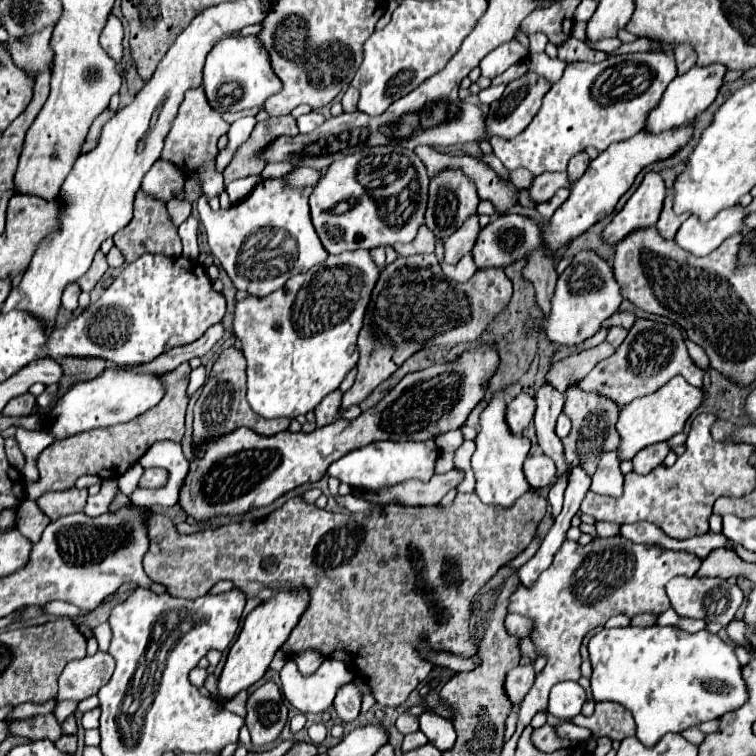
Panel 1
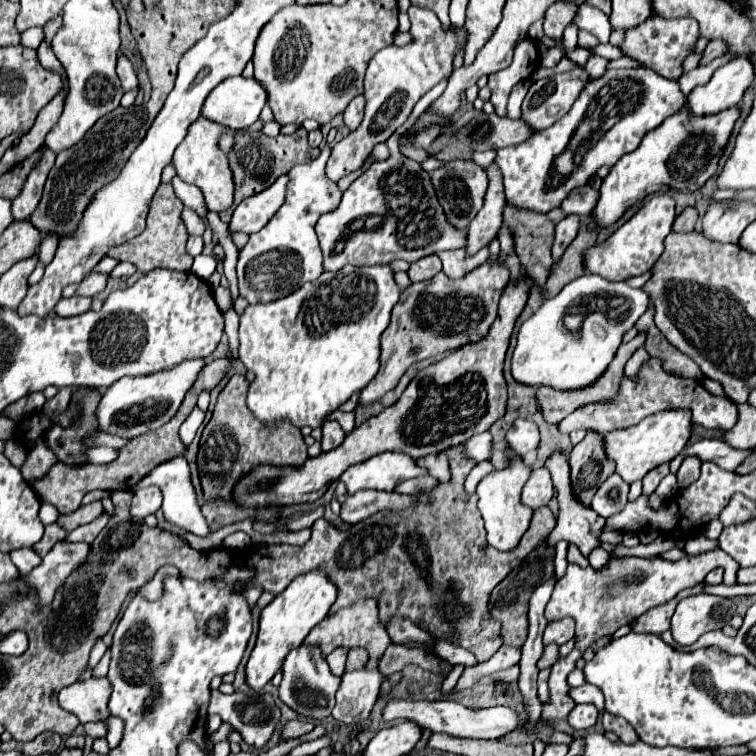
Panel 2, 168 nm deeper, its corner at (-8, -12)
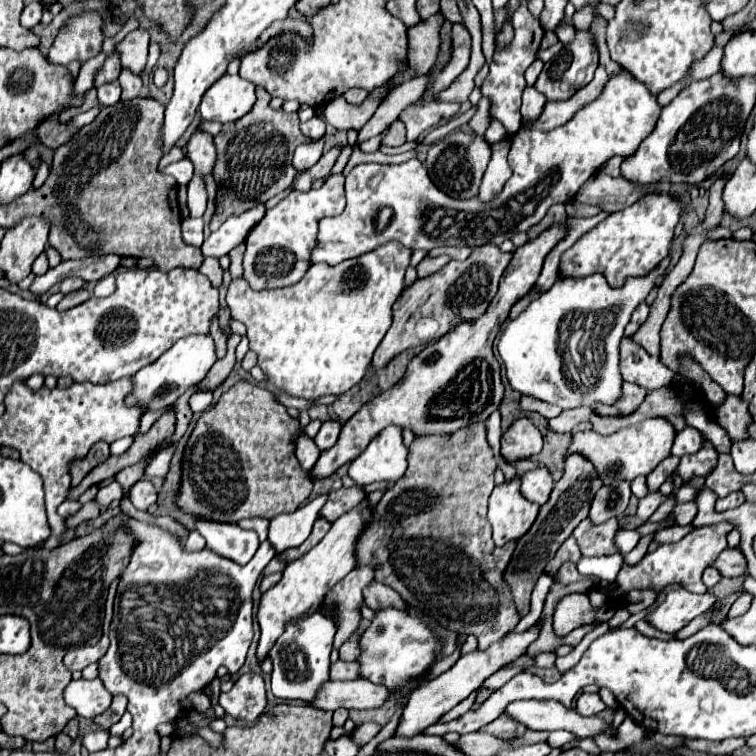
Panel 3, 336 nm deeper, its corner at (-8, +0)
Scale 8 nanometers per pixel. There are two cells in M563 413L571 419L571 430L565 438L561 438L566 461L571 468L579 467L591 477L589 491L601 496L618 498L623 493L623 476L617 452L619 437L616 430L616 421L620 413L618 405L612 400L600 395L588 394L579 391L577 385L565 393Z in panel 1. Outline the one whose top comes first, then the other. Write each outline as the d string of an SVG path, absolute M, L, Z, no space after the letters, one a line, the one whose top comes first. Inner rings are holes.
M575 385L565 393L563 413L571 419L570 433L565 438L561 438L566 461L569 462L571 468L579 467L588 477L591 477L602 455L618 448L619 437L615 425L620 408L612 400L600 395L579 391Z
M605 452L591 476L589 491L601 496L618 498L623 493L623 482L625 482L625 476L620 470L617 452Z

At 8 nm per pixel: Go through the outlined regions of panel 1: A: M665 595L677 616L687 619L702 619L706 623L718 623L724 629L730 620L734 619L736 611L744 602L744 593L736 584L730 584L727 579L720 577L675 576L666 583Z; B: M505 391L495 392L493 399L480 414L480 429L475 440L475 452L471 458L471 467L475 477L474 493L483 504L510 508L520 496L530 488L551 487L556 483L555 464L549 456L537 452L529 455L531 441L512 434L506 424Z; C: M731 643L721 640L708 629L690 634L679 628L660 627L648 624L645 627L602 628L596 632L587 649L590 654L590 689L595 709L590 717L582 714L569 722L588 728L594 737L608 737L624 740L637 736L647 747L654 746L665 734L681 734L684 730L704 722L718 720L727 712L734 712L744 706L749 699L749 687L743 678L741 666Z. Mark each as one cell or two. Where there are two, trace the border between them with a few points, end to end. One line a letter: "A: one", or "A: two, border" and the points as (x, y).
A: one
B: two, border (529, 455), (523, 462), (521, 469), (525, 480), (531, 486)
C: two, border (595, 703), (602, 700), (620, 703), (632, 716), (636, 735)

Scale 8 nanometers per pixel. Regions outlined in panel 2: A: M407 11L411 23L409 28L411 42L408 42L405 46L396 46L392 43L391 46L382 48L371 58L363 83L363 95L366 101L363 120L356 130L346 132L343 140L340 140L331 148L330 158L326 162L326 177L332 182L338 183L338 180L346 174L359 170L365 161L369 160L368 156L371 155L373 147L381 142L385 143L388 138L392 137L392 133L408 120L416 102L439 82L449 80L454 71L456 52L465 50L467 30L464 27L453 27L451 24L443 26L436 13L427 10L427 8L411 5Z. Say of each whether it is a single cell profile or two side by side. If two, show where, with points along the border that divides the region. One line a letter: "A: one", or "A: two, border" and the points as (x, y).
A: one

